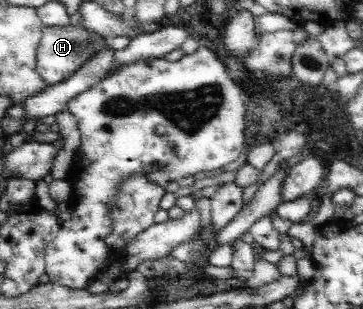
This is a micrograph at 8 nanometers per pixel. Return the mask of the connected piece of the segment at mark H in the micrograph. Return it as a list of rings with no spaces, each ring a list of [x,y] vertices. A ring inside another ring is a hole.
[[[79,24],[75,27],[43,27],[41,40],[37,50],[37,64],[39,76],[43,79],[46,86],[51,86],[60,83],[68,76],[73,74],[73,71],[98,50],[101,50],[105,45],[105,38],[101,38],[96,34],[87,32],[85,28]]]

